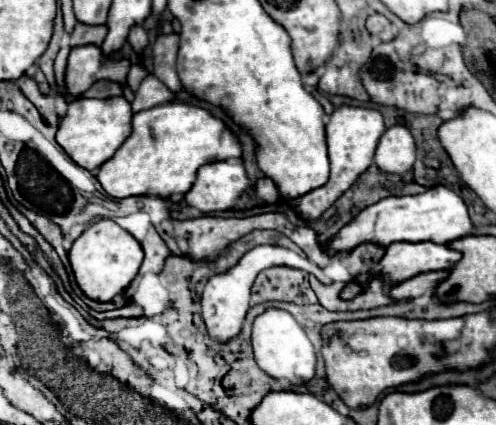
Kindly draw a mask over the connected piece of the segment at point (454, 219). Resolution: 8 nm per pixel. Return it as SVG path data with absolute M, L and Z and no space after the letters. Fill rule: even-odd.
M436 185L418 195L392 195L370 207L366 207L352 223L342 227L342 231L328 245L330 253L350 251L360 243L372 241L388 247L396 241L454 241L474 233L476 227L468 215L468 207L460 195L444 185Z

